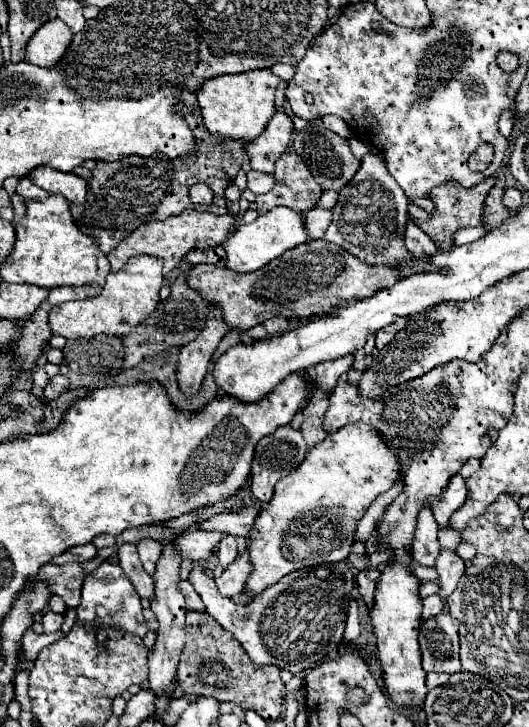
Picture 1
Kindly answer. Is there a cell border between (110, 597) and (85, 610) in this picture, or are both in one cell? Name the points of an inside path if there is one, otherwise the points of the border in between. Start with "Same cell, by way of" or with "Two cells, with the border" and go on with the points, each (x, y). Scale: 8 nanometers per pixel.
Same cell, by way of (109, 590), (91, 603), (88, 613)

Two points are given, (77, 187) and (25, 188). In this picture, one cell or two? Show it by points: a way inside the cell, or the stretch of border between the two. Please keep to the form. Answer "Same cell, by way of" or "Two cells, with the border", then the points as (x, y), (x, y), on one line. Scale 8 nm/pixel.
Two cells, with the border (29, 176), (32, 179), (32, 182), (35, 182), (40, 188), (43, 188), (47, 191)

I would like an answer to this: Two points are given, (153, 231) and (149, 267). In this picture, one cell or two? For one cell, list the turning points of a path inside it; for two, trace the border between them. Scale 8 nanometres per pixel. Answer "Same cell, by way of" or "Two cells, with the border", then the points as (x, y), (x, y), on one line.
Two cells, with the border (111, 271), (113, 273), (119, 272), (132, 256), (148, 255), (163, 261), (162, 274), (165, 275)

